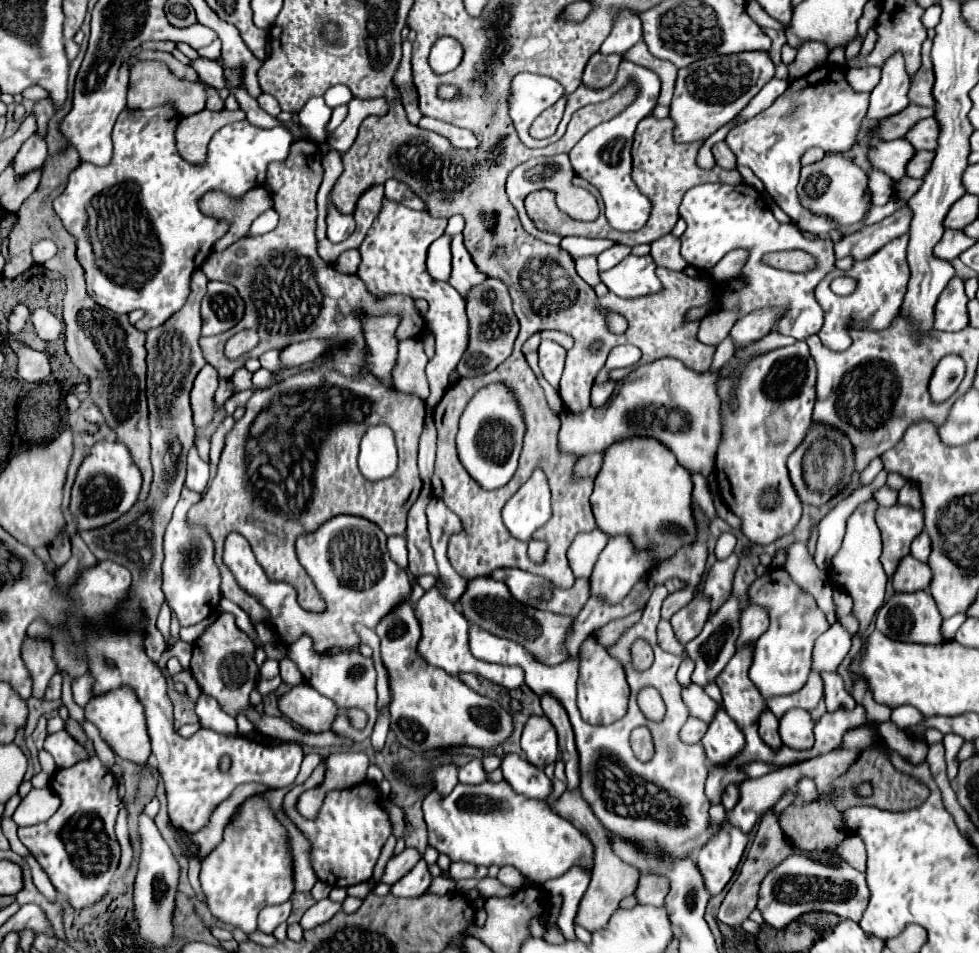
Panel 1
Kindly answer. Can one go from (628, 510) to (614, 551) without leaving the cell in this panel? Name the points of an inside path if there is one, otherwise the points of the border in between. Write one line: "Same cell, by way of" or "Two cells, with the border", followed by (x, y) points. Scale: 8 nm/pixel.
Two cells, with the border (610, 537), (628, 536), (629, 538), (631, 538), (632, 545), (634, 545), (635, 548), (638, 550), (644, 547), (651, 547), (655, 550), (655, 560)

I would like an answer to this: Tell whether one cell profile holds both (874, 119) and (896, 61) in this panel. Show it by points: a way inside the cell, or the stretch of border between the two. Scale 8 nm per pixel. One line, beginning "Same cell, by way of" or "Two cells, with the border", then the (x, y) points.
Same cell, by way of (876, 109), (885, 103)

